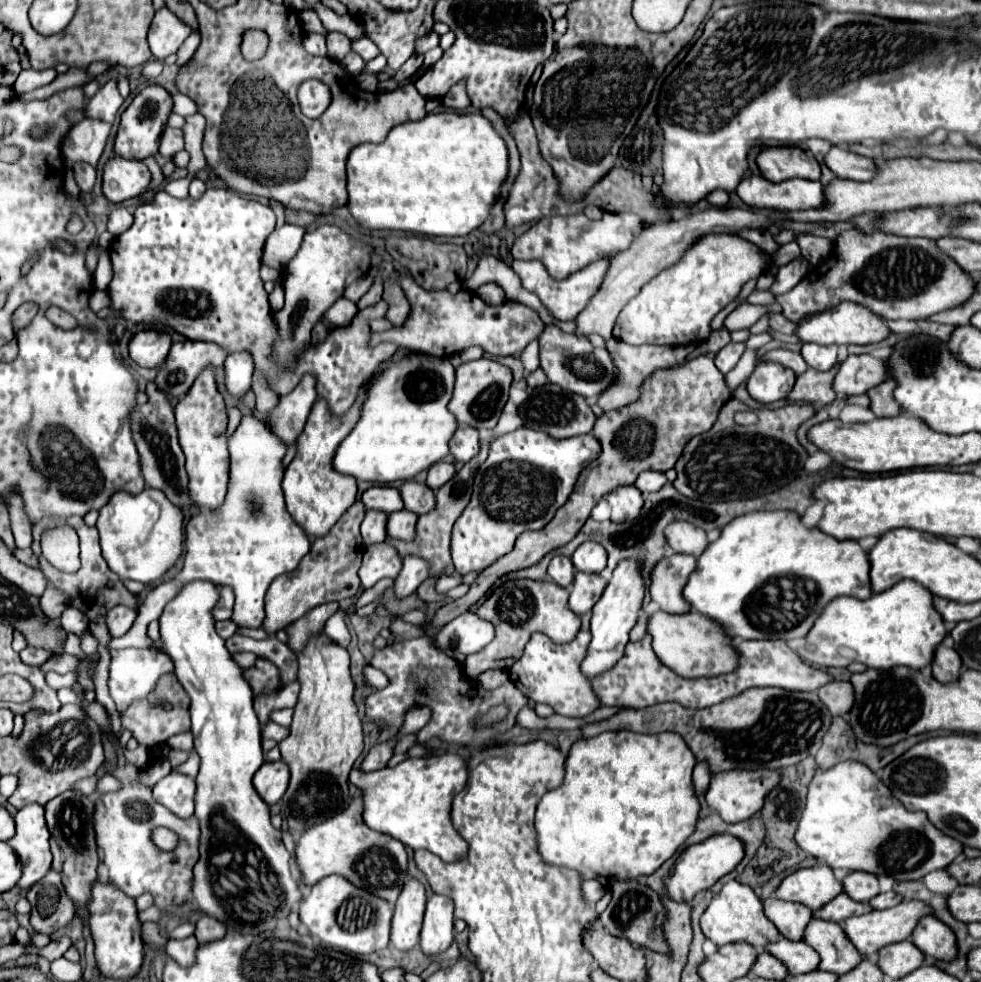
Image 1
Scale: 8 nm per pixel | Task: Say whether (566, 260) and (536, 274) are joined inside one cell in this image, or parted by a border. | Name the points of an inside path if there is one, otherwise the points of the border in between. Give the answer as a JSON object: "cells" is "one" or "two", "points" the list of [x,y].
{"cells":"two","points":[[514,260],[540,260],[545,265],[547,272],[555,280],[562,280],[597,260],[609,259]]}

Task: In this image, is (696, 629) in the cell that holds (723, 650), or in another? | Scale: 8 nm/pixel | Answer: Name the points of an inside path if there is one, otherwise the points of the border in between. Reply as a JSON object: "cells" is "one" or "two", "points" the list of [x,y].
{"cells":"one","points":[[708,641]]}

